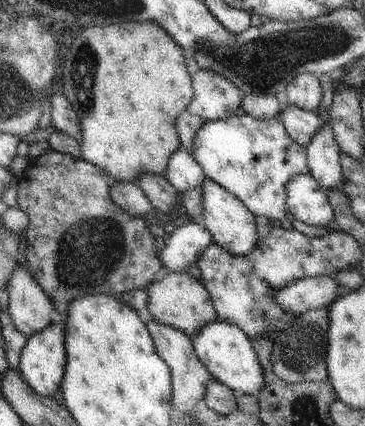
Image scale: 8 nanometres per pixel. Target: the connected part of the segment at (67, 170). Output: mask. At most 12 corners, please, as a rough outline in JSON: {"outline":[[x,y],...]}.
{"outline":[[32,158],[26,266],[57,315],[164,271],[83,158]]}

